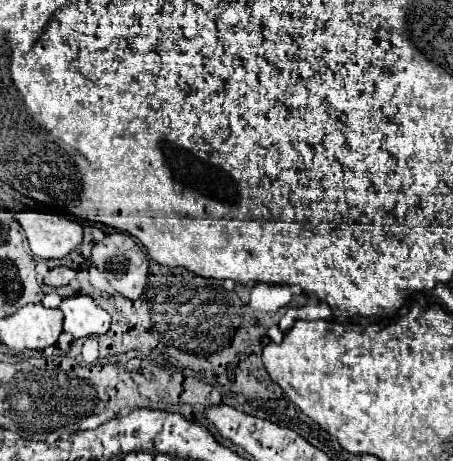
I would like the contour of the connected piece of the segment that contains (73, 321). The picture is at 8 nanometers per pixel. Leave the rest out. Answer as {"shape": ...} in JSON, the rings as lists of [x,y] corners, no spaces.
{"shape":[[[90,295],[66,297],[58,309],[64,313],[64,331],[72,333],[76,339],[102,335],[110,327],[112,317]]]}

